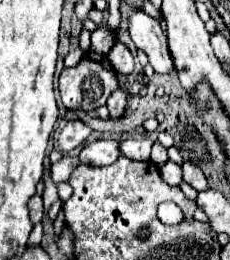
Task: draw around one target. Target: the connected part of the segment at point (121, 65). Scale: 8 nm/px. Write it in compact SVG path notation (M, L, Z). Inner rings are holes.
M116 42L107 55L111 66L118 74L128 76L135 68L135 62L130 50L121 42Z

